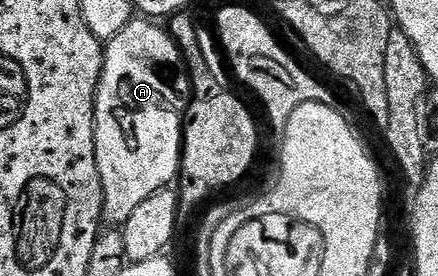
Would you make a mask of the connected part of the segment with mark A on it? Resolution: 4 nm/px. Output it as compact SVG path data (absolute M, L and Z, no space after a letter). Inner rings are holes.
M136 18L132 23L122 30L112 40L107 41L104 50L104 65L100 74L100 81L96 87L96 133L94 142L96 143L96 161L98 162L98 174L102 182L102 194L104 195L104 209L102 211L102 220L108 226L122 226L150 198L150 194L161 192L163 188L169 187L177 179L180 171L180 149L184 143L184 114L186 111L186 101L189 99L192 90L192 81L189 80L187 71L184 67L184 57L180 54L180 48L176 41L172 39L167 31L159 28L159 23L153 22L148 18Z

